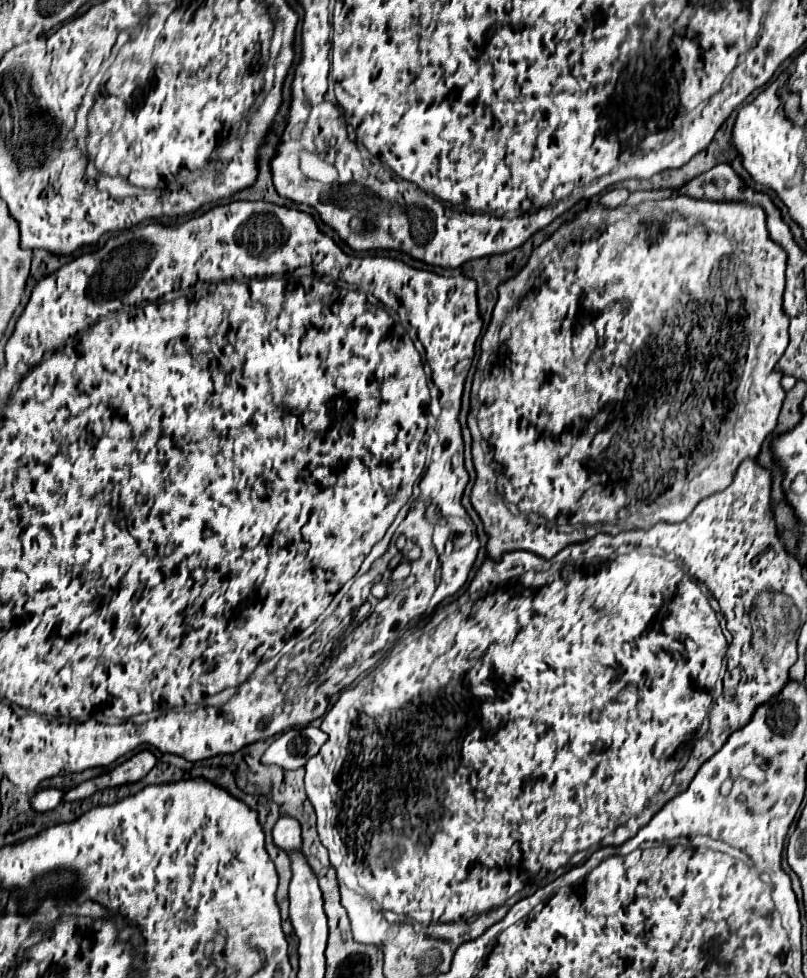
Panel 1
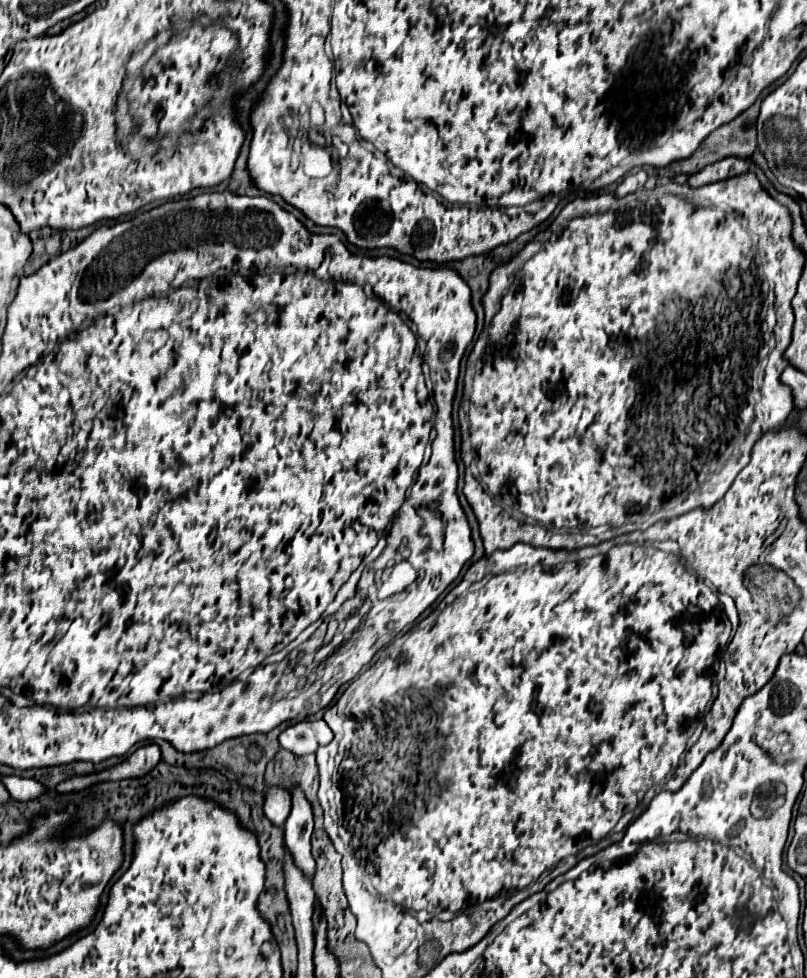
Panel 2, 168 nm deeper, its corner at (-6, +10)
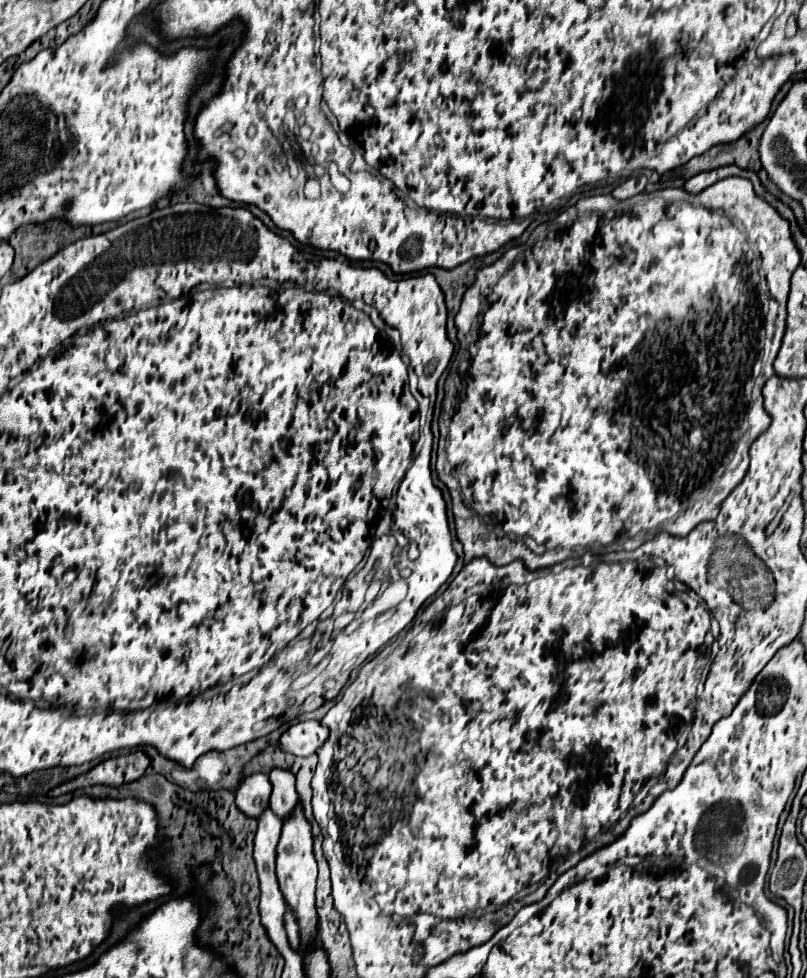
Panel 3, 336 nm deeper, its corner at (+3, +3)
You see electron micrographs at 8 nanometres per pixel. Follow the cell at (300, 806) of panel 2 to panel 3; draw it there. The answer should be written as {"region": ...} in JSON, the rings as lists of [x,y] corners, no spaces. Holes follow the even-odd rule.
{"region":[[[274,768],[268,778],[272,782],[270,808],[272,812],[276,812],[276,816],[286,820],[288,816],[292,816],[292,808],[296,808],[296,804],[300,802],[298,792],[294,788],[294,774],[288,770]]]}

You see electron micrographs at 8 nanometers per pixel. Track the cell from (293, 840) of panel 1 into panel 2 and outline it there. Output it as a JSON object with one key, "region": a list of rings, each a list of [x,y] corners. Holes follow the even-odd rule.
{"region":[[[269,787],[263,795],[263,813],[273,825],[283,825],[289,815],[289,791],[283,787]]]}

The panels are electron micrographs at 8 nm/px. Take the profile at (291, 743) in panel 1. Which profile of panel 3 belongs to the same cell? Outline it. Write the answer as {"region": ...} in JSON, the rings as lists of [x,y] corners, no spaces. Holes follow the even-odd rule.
{"region":[[[306,720],[290,726],[282,736],[280,736],[280,750],[294,754],[294,756],[310,756],[314,754],[328,738],[328,730],[320,726],[316,720]]]}

